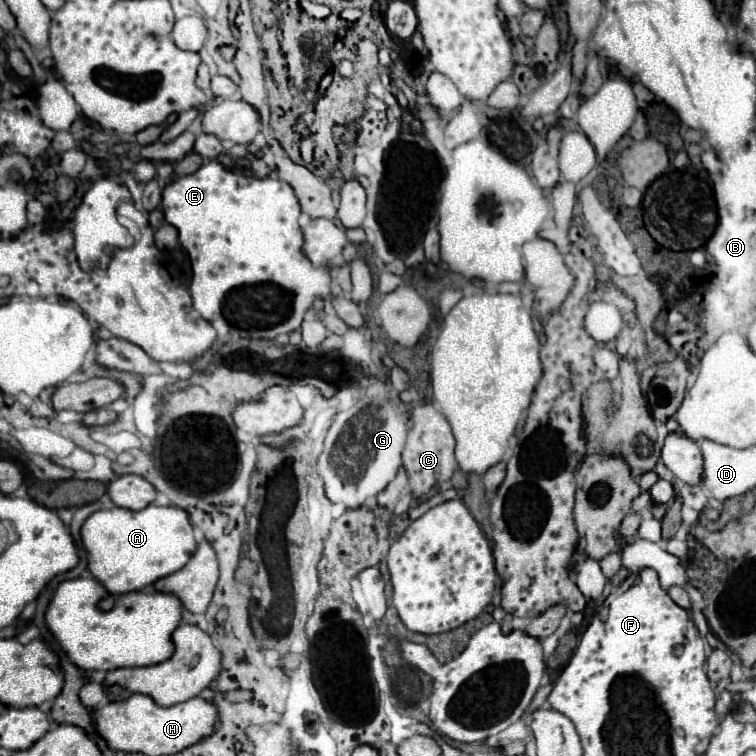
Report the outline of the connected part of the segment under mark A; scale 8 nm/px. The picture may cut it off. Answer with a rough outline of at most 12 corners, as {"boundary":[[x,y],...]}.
{"boundary":[[176,505],[100,509],[82,525],[112,599],[172,575],[196,551]]}

